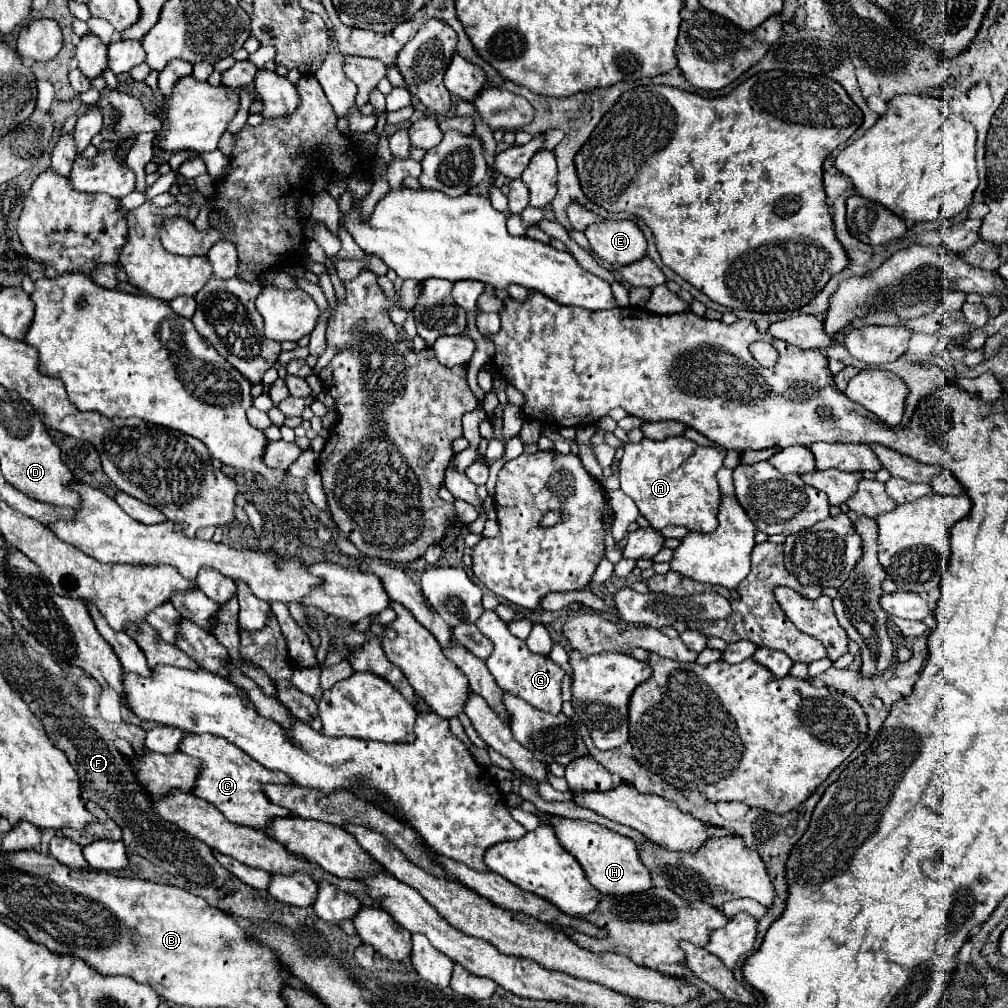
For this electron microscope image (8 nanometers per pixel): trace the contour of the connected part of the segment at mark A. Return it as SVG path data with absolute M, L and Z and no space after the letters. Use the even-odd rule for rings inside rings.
M685 436L657 442L643 438L637 444L625 444L619 468L621 490L637 504L639 512L655 530L665 526L685 526L695 532L713 532L719 526L717 508L721 500L715 472L723 466L723 458L723 448L705 448Z

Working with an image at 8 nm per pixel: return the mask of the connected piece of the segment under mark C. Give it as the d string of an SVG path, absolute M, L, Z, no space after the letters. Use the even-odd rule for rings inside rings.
M187 734L183 738L181 752L201 760L203 764L193 794L213 804L223 816L227 816L229 822L263 830L263 824L267 824L267 820L275 820L275 816L293 816L291 812L287 812L287 808L273 804L263 792L265 784L281 784L281 786L293 784L285 772L273 772L263 768L241 748L235 748L235 744L229 744L227 740L221 740L219 736L213 734Z

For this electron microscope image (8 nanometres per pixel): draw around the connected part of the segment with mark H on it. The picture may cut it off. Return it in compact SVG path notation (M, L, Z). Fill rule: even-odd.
M553 816L549 822L559 842L567 852L571 852L581 868L585 870L585 876L591 886L595 886L605 896L623 896L623 894L639 894L647 888L653 888L653 880L649 876L647 866L639 860L637 846L631 838L625 838L605 826L585 822L585 820L569 820L561 816Z

